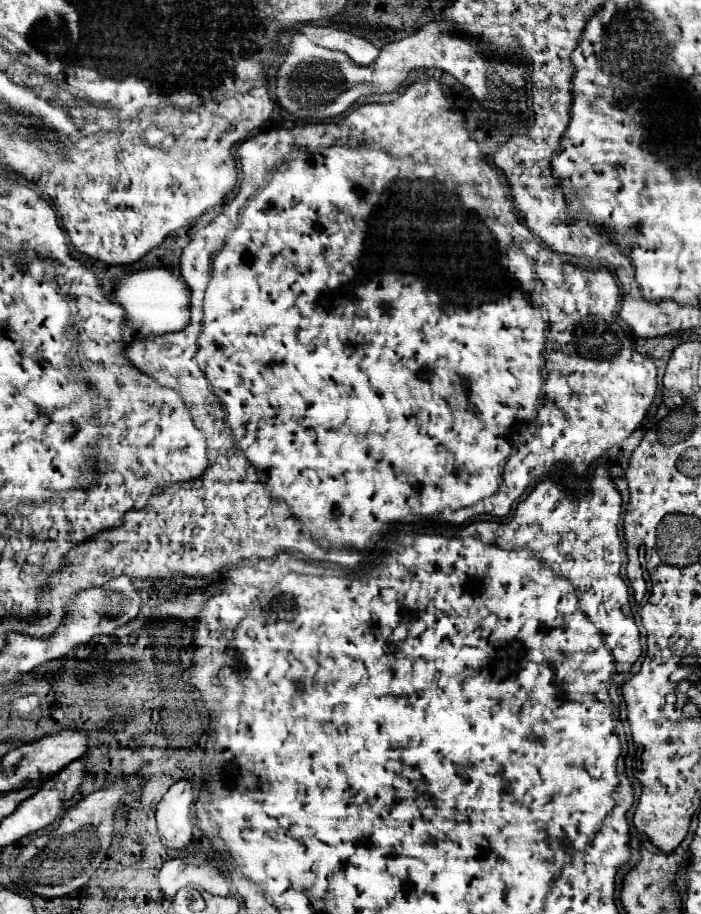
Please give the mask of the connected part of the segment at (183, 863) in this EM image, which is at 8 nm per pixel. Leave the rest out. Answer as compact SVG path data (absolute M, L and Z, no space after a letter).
M191 852L185 858L165 862L159 870L159 884L167 898L183 886L215 896L229 896L227 876L223 876L215 862L209 862L201 852Z

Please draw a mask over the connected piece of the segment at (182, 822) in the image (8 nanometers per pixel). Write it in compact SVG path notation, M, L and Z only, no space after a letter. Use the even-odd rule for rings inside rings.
M187 780L175 782L169 792L157 802L155 820L163 846L183 850L193 842L193 784Z

